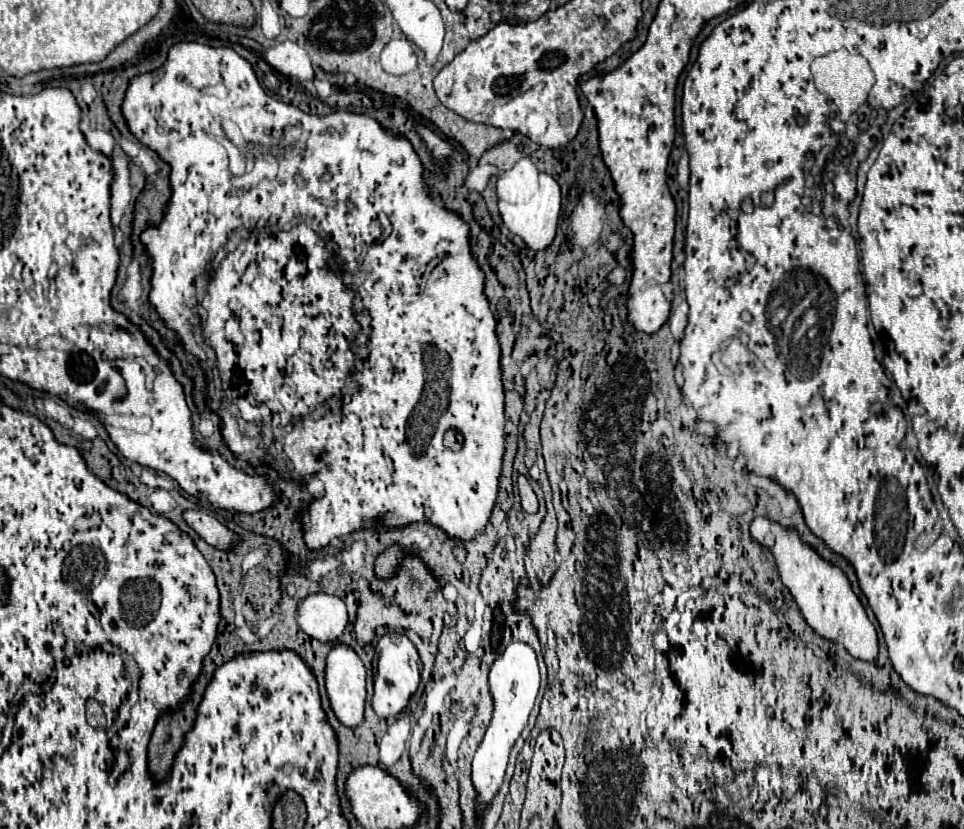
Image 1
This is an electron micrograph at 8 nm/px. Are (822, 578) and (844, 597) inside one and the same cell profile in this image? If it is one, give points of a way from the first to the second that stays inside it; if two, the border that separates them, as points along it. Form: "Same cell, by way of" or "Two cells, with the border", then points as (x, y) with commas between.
Same cell, by way of (836, 583)

